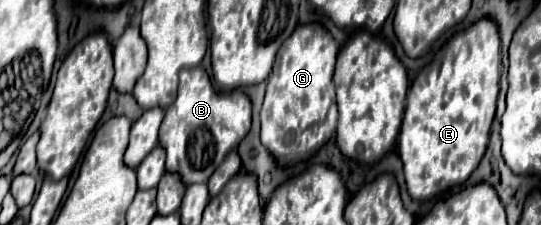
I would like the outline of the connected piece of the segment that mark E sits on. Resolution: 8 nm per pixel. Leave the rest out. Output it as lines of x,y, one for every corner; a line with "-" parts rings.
479,19
475,25
471,25
469,29
455,33
453,39
435,55
433,63
429,63
413,81
409,93
407,93
407,109
404,111
403,121
401,124
401,133
399,133
399,157
403,161
403,171
405,181
407,181
407,189
411,199
415,201
427,201
443,191
447,191
453,185
461,185
469,179
469,175
477,169
481,157
485,155
487,143
489,143
489,129
495,117
495,105
497,105
497,95
499,95
499,79
501,79
501,41
499,41
499,31
493,19

